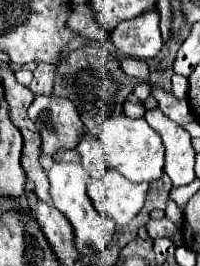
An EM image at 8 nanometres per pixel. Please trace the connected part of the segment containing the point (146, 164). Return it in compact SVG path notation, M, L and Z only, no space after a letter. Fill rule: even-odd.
M127 116L105 118L105 120L95 124L95 134L97 134L99 140L94 135L91 136L99 142L99 148L103 148L107 166L115 168L121 176L125 176L131 182L153 182L153 180L161 178L163 162L165 162L165 146L161 144L161 136L157 136L157 132L147 124L145 118L139 118L139 120L133 120L133 118L127 118Z

